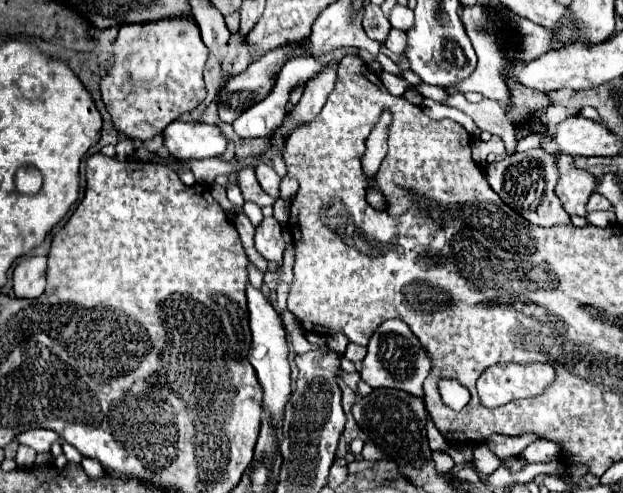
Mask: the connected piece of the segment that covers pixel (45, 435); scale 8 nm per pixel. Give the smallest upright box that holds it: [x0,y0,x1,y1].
[18,428,58,452]

